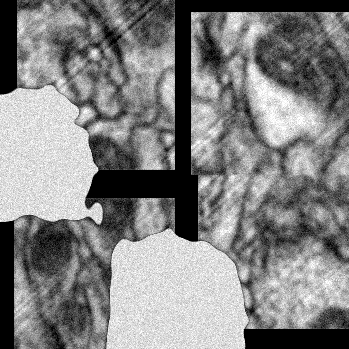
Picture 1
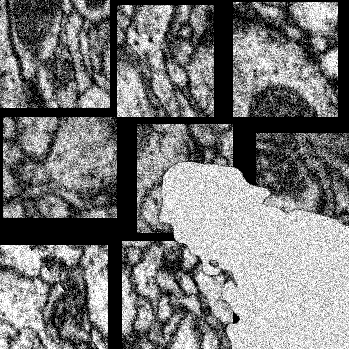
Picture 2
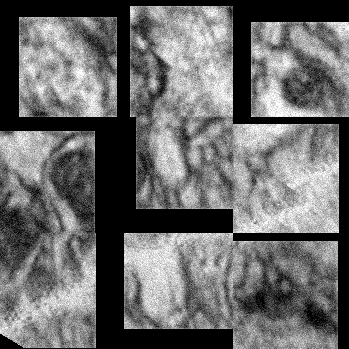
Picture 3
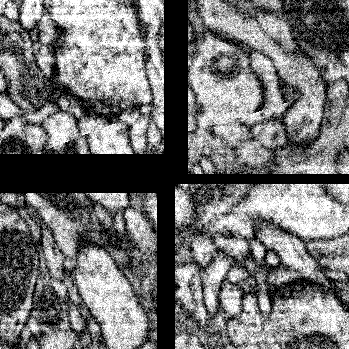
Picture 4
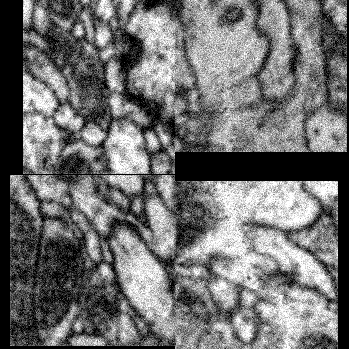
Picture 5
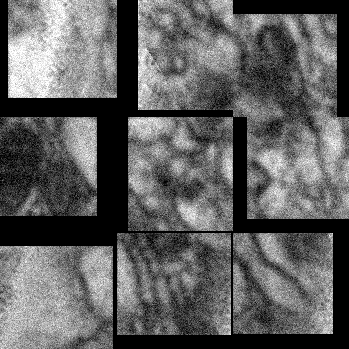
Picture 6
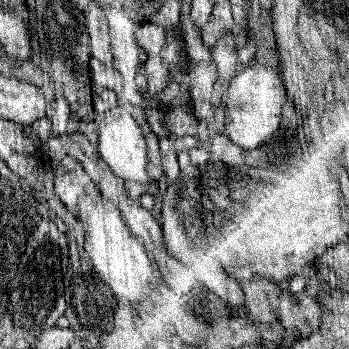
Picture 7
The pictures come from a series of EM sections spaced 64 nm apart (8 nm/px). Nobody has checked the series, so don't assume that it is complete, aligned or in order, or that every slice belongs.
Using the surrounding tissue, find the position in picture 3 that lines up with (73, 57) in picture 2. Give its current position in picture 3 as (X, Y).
(55, 270)

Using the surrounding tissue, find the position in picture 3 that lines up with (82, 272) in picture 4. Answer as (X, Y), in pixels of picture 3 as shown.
(85, 256)

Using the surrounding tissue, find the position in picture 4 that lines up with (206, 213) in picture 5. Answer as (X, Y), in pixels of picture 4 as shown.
(222, 203)

